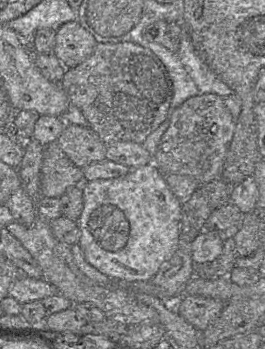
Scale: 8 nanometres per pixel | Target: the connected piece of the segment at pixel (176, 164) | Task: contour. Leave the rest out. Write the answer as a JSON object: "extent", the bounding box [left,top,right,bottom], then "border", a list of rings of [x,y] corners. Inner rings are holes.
{"extent":[153,93,236,184],"border":[[[213,93],[192,96],[175,108],[168,119],[169,127],[161,137],[153,163],[163,174],[189,175],[200,184],[220,178],[236,127],[223,98]]]}

